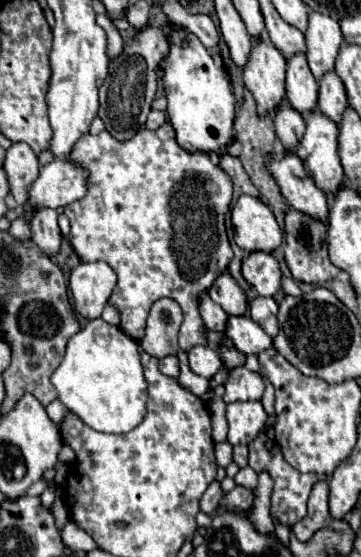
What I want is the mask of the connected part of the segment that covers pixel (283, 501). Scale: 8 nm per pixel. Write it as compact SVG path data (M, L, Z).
M258 435L252 443L250 443L250 467L260 473L260 471L268 471L274 479L274 491L272 491L272 517L282 521L284 525L294 525L296 521L300 521L306 515L306 501L310 495L310 489L314 487L316 481L320 479L328 479L326 475L316 475L316 473L300 473L298 469L294 469L292 465L286 463L286 459L280 455L278 445L274 445L272 451L266 449L266 435Z

